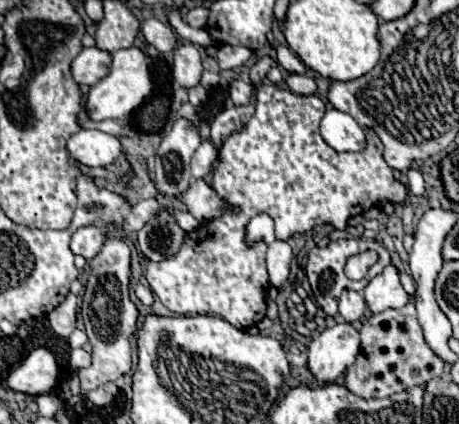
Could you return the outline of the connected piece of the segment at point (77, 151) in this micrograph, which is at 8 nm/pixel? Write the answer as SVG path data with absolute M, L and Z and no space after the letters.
M80 130L68 142L74 160L84 166L108 166L122 154L122 144L116 136L100 130Z

